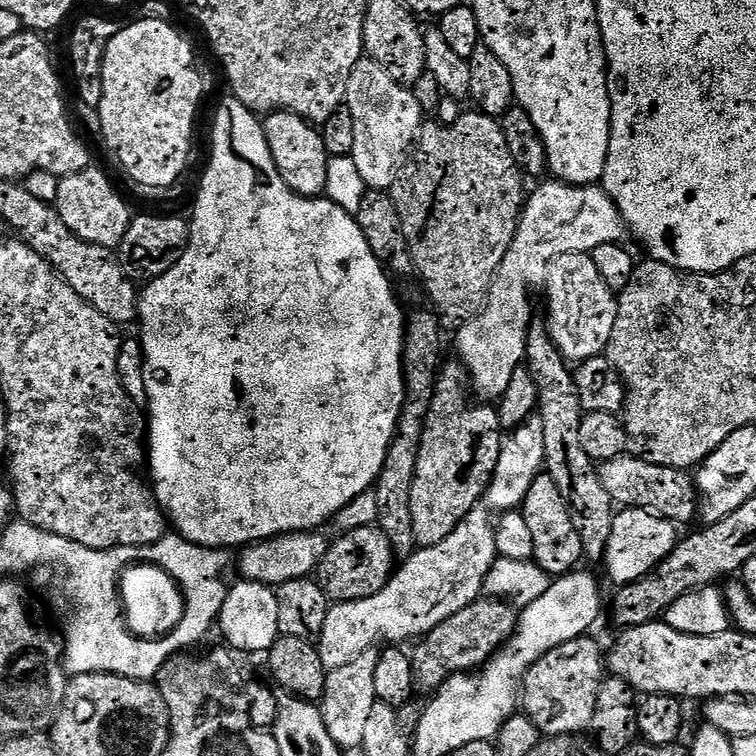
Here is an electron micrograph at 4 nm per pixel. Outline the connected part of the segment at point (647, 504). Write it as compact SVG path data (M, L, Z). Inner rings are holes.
M625 454L613 460L603 461L598 469L602 485L606 488L613 505L621 509L641 508L647 512L655 512L658 516L665 516L677 526L683 526L692 519L694 521L697 519L698 485L687 471L652 464L639 454Z

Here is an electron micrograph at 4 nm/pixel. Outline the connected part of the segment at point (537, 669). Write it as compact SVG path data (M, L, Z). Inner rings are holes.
M588 636L566 642L546 654L524 676L522 708L534 726L545 737L576 734L591 725L598 702L601 680L606 676L606 660L602 648Z

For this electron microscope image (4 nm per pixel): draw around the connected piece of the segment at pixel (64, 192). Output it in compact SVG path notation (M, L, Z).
M95 166L61 177L54 206L73 234L91 244L113 250L119 247L134 215L109 178Z

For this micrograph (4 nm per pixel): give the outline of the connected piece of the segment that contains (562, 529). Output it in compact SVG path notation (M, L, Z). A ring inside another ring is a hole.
M547 474L534 478L522 505L522 515L524 517L523 527L528 528L531 537L534 538L531 559L550 577L567 576L579 565L576 564L579 560L585 559L582 539L578 536L578 530L574 528L574 521L571 518L569 501L562 498L561 491L554 484L554 478Z

